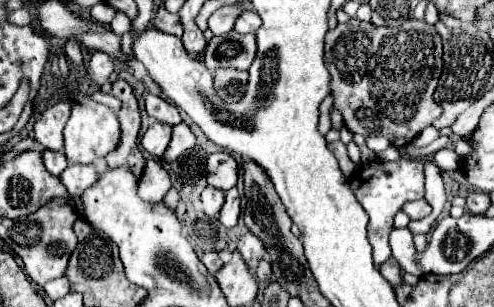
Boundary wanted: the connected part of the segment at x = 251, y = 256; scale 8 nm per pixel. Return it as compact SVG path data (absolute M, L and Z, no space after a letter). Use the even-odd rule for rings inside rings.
M247 231L245 235L241 235L237 249L239 249L239 253L243 255L243 259L245 259L245 263L249 265L251 271L257 269L257 263L259 263L259 261L265 257L265 253L267 253L267 249L263 247L263 241L257 239L257 235L253 235L251 231Z

